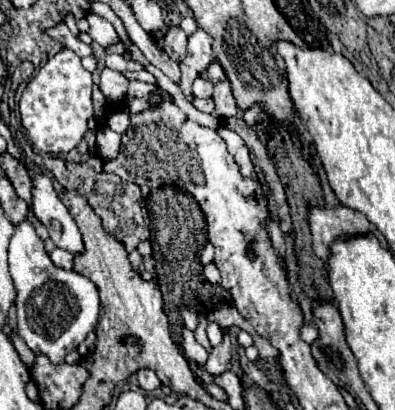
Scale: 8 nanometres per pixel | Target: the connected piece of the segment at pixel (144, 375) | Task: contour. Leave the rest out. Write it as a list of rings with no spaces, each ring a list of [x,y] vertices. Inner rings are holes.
[[[142,368],[136,372],[136,378],[138,378],[138,386],[146,392],[154,392],[156,388],[160,388],[160,380],[156,376],[156,372],[150,370],[150,368]]]

